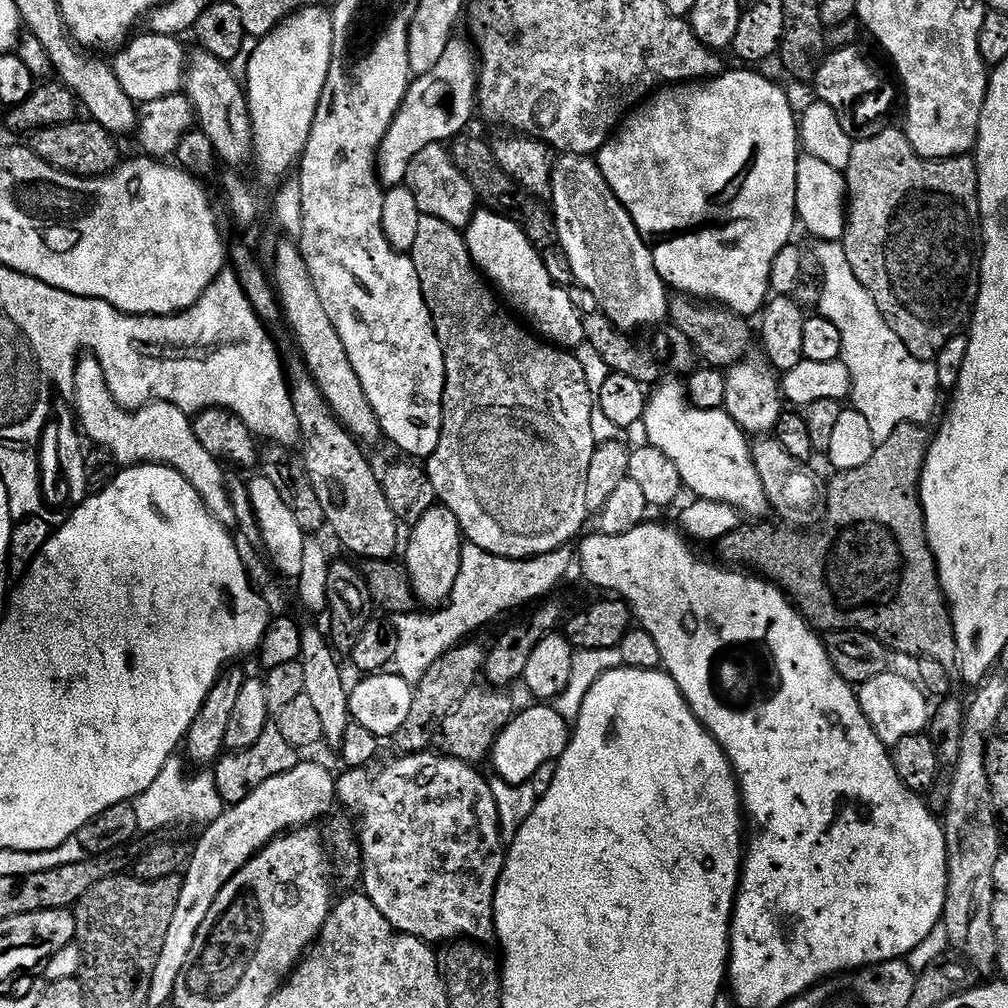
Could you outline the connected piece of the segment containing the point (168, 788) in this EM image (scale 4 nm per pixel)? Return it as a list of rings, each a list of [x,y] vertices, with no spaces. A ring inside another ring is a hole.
[[[173,754],[159,771],[158,778],[132,802],[141,833],[154,832],[170,824],[207,826],[223,814],[226,805],[224,799],[218,794],[217,783],[212,772],[200,770],[197,771],[200,773],[188,776],[184,766],[185,761],[182,758],[181,760],[179,755]]]

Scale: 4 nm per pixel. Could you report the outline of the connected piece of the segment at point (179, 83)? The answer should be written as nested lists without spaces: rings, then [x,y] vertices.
[[[137,35],[129,39],[115,53],[114,67],[118,82],[122,82],[122,90],[126,90],[129,98],[143,106],[146,102],[154,102],[154,98],[177,95],[186,84],[186,51],[175,36]]]

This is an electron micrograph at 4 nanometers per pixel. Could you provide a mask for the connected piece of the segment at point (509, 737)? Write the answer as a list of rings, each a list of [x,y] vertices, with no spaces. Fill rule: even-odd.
[[[536,702],[533,705],[533,708],[528,708],[525,712],[517,711],[511,722],[500,731],[498,738],[492,744],[490,764],[496,767],[495,775],[511,784],[529,783],[532,776],[538,774],[538,769],[546,766],[546,762],[559,760],[570,739],[570,724],[564,720],[562,714],[556,712],[552,706],[544,702]]]

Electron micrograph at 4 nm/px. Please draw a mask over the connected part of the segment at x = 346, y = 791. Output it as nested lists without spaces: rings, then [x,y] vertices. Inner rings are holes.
[[[436,750],[410,752],[395,758],[381,776],[372,766],[348,768],[339,773],[336,782],[336,800],[344,803],[358,821],[360,855],[364,858],[363,895],[378,906],[397,932],[419,936],[429,945],[444,946],[461,938],[483,945],[488,940],[495,941],[494,894],[504,869],[506,841],[500,835],[491,783],[484,781],[483,774],[473,765]]]

